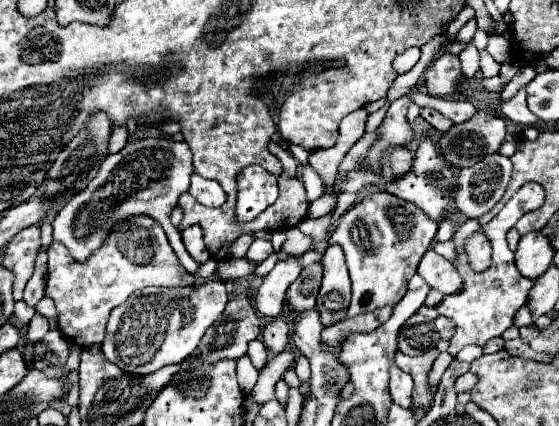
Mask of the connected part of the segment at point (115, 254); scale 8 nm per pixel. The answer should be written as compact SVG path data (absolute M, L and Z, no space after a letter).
M135 216L121 224L113 236L85 264L73 262L63 244L53 242L47 250L49 272L45 294L53 298L59 314L61 332L79 346L99 344L105 336L105 324L111 310L125 302L129 294L143 286L191 286L195 278L179 264L163 228L147 216Z

